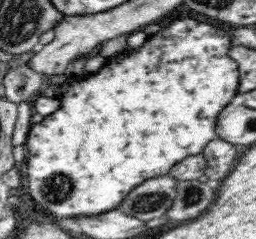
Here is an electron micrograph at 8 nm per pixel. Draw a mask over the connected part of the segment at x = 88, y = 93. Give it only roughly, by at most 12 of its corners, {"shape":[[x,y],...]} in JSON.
{"shape":[[178,17],[32,124],[29,193],[119,207],[217,134],[231,31]]}

